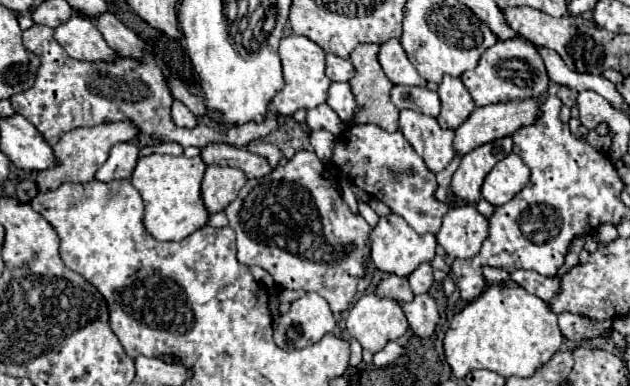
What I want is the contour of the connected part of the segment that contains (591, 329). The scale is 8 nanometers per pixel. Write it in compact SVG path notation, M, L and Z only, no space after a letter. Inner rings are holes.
M561 312L559 314L559 328L565 338L569 340L589 340L597 338L603 332L611 330L613 320L591 320L581 314L573 312Z

